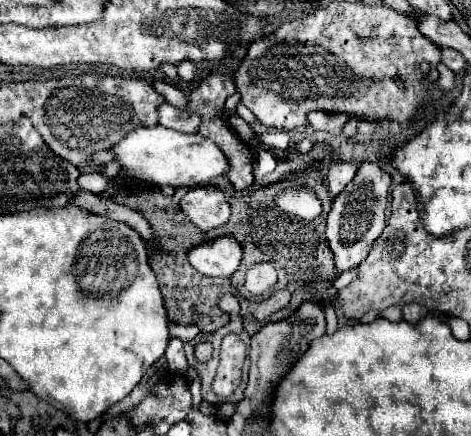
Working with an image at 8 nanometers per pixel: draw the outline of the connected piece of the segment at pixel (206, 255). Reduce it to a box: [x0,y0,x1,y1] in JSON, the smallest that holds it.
[189,236,241,278]

